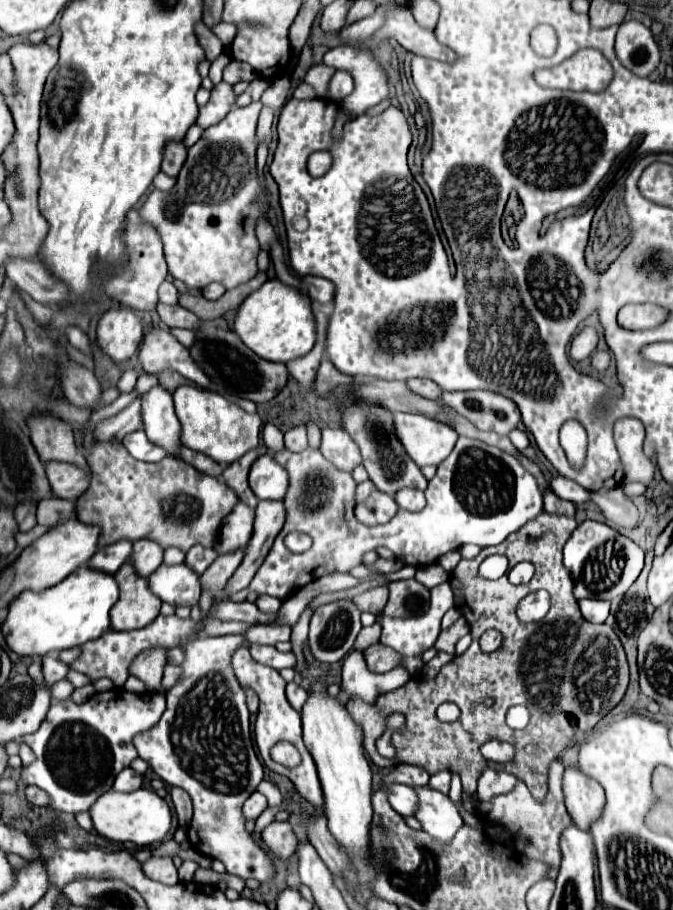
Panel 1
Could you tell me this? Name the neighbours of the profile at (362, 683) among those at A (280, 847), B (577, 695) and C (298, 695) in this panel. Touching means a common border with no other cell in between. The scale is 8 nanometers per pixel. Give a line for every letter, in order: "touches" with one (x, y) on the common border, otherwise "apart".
A: apart
B: touches (379, 695)
C: apart

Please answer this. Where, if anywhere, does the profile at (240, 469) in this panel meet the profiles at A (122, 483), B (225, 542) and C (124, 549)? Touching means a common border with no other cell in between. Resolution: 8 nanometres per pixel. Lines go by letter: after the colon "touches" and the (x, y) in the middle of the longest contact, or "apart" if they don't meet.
A: touches (230, 487)
B: touches (246, 504)
C: apart

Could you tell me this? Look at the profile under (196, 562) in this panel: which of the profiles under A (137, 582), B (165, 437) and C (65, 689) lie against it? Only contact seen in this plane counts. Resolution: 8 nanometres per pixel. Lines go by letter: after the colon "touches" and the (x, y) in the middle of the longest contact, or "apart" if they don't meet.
A: apart
B: apart
C: apart

